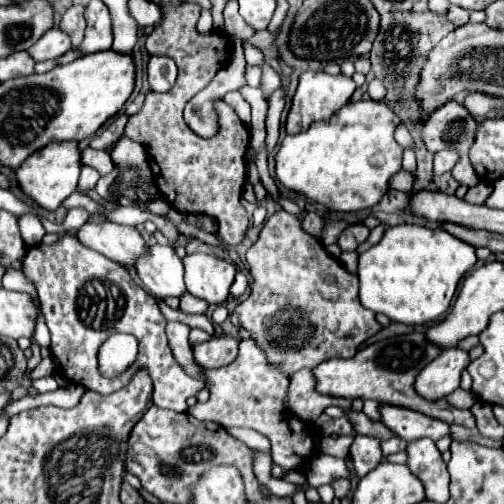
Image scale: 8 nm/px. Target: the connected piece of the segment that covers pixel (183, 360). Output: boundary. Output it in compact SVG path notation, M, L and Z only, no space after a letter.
M170 321L168 327L166 327L166 335L168 335L168 341L170 341L170 349L172 349L174 357L176 357L176 361L182 365L182 369L190 377L206 383L206 377L204 377L202 369L192 359L192 347L188 343L188 331L190 331L190 327L186 327L182 323L176 323L176 321Z

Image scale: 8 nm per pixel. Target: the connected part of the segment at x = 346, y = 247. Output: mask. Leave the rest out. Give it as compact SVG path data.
M354 223L350 225L338 239L338 245L342 247L342 251L356 251L360 243L364 243L368 239L370 229L362 223Z

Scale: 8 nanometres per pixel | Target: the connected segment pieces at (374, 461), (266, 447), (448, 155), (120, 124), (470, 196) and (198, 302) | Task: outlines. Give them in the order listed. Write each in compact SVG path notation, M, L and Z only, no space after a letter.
M356 435L350 447L350 459L354 465L354 473L362 479L368 471L372 471L382 461L380 441L368 435Z
M228 428L227 431L236 439L246 443L248 447L259 451L271 451L269 440L262 434L248 428Z
M444 149L444 151L436 153L436 155L434 155L434 177L450 171L450 169L454 167L456 159L458 159L458 155L456 155L456 151L452 151L452 149Z
M120 113L120 115L118 115L102 133L100 133L100 135L92 137L90 147L94 147L94 149L108 149L112 143L116 143L116 141L122 137L126 121L128 121L128 115Z
M480 181L478 185L474 185L474 187L470 187L468 189L468 193L466 193L466 201L470 201L470 203L484 203L486 201L486 197L492 193L492 183L484 183L484 181Z
M186 295L184 299L180 299L180 309L186 313L206 313L208 303L204 299L194 297L194 295Z

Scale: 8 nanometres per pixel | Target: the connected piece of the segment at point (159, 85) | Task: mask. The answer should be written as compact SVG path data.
M166 55L148 57L148 83L156 93L166 93L176 81L176 63Z

